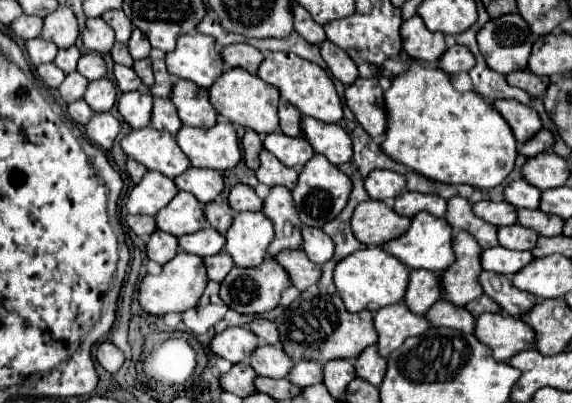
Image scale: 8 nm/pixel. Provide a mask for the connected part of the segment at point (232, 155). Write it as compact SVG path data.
M218 123L212 129L182 127L176 135L176 143L190 159L190 165L198 169L226 171L242 159L238 137L230 123Z

